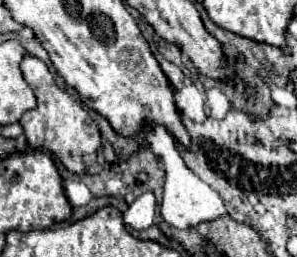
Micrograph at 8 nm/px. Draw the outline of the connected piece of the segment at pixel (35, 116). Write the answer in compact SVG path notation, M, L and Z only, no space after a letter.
M24 55L20 69L24 73L26 83L32 87L32 91L38 99L38 105L32 111L26 111L20 119L28 145L32 149L48 149L72 173L78 173L78 175L100 173L104 167L100 129L98 129L98 123L86 111L86 107L74 95L70 95L68 91L64 91L56 85L54 75L48 71L48 67L42 59Z

